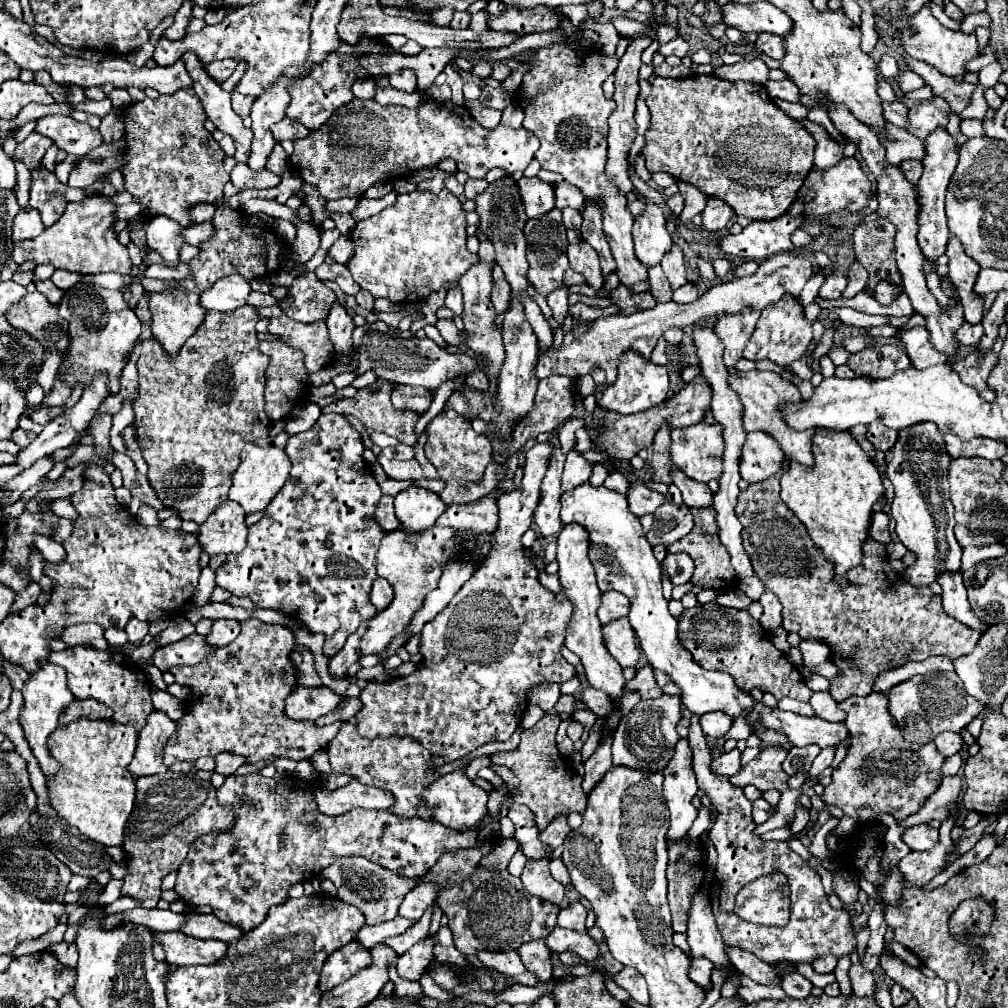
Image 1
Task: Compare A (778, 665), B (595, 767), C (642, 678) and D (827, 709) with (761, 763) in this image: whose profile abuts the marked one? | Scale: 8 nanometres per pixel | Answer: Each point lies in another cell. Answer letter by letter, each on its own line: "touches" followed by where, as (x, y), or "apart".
A: apart
B: apart
C: apart
D: apart

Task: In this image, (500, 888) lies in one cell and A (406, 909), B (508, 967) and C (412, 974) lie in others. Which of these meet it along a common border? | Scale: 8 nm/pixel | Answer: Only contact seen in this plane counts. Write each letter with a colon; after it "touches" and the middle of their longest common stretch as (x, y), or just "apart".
A: touches (436, 898)
B: touches (496, 951)
C: touches (412, 946)

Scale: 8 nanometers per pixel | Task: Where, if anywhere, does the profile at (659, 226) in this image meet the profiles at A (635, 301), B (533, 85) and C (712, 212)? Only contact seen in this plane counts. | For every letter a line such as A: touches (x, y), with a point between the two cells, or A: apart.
A: apart
B: touches (633, 246)
C: apart

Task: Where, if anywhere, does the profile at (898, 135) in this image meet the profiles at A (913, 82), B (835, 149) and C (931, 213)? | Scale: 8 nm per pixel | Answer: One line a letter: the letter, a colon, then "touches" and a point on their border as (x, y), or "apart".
A: apart
B: apart
C: touches (924, 150)

